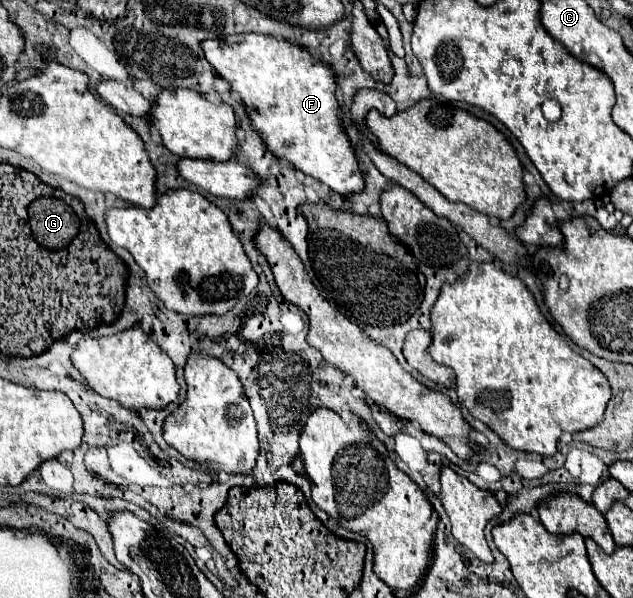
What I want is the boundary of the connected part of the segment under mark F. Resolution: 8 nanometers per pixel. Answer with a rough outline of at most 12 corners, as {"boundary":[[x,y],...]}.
{"boundary":[[249,33],[203,41],[275,157],[339,195],[365,179],[335,73]]}

